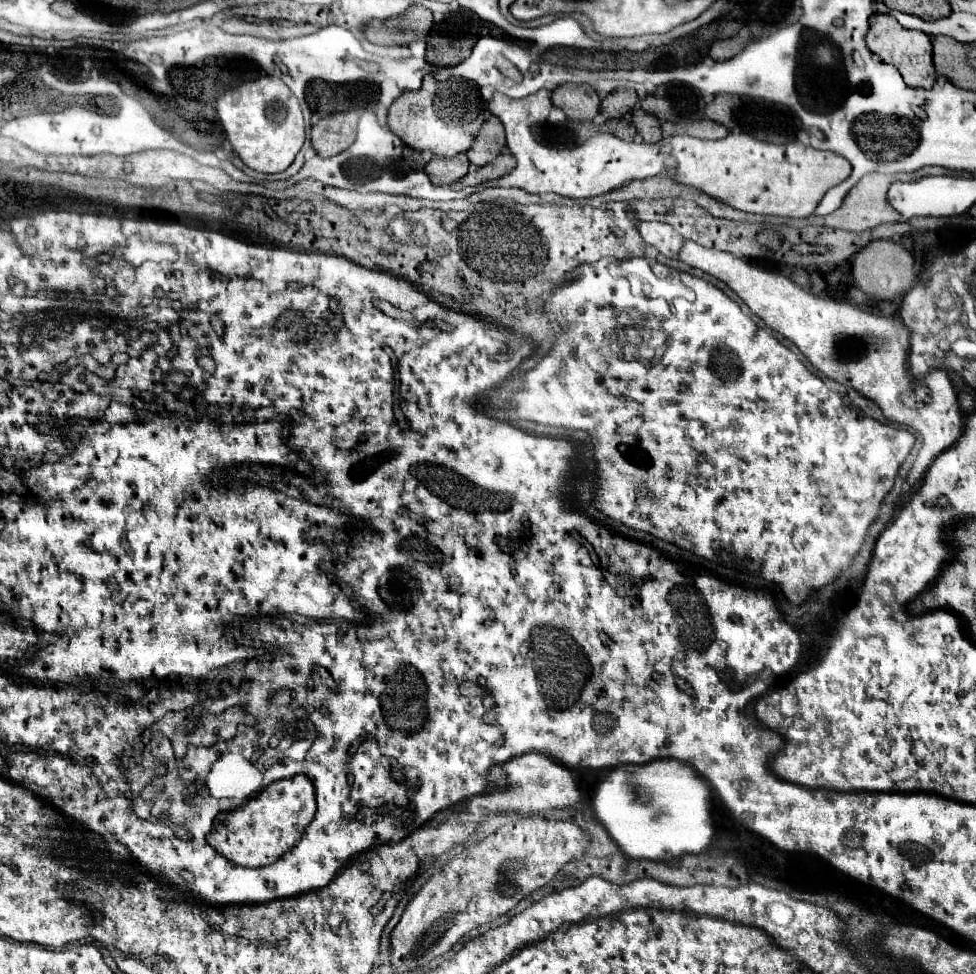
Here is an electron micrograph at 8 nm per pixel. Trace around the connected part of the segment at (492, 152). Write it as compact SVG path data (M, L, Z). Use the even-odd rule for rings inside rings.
M491 115L481 125L481 129L479 129L479 133L477 133L471 149L467 151L467 157L469 157L469 161L473 165L483 167L489 161L493 161L501 153L503 147L505 147L505 131L503 131L503 125L501 125L501 121L497 117Z

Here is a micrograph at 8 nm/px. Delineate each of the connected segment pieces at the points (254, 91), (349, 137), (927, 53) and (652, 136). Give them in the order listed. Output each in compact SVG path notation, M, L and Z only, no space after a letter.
M263 75L255 81L227 89L217 99L217 115L239 159L247 167L261 173L285 171L305 141L305 125L299 101L291 89L281 83L281 79L271 75Z
M355 109L333 113L319 119L319 123L313 125L311 131L313 149L321 157L333 157L345 151L355 141L357 121L359 121L359 113Z
M875 13L875 15L871 15L869 23L871 23L871 29L867 33L867 47L871 49L871 53L879 55L881 61L897 67L909 87L923 87L923 89L933 87L937 75L935 75L935 69L933 69L933 55L931 55L929 35L925 35L921 31L913 31L913 29L905 31L899 25L899 21L891 15Z
M633 109L631 123L635 125L645 143L657 143L661 139L661 125L655 115L645 113L643 109Z

